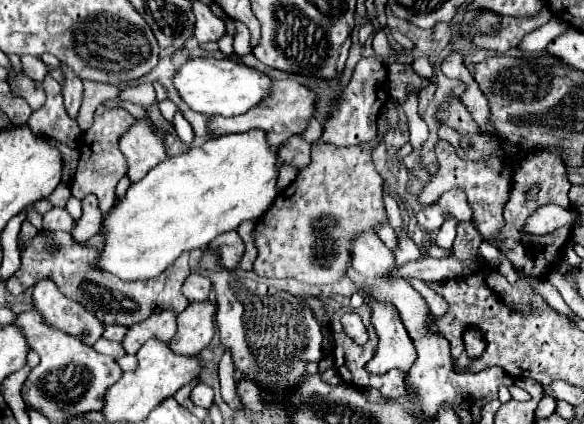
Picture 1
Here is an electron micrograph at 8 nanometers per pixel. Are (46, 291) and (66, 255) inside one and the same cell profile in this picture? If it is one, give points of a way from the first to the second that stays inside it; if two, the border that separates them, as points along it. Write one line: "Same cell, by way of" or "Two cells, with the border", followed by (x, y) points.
Two cells, with the border (34, 287), (41, 280), (53, 280), (67, 298), (82, 304), (104, 325)

